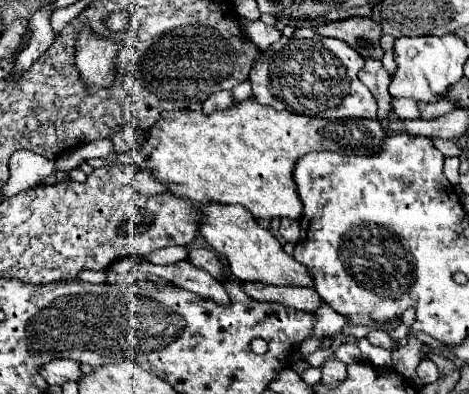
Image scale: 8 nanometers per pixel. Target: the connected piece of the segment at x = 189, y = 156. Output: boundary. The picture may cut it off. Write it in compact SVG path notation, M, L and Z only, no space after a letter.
M248 97L230 109L214 111L210 115L202 111L164 111L160 119L148 129L148 137L144 145L128 153L114 153L106 159L88 159L88 165L94 169L100 165L112 163L136 163L152 173L152 177L168 187L174 195L182 199L190 199L196 205L206 203L224 203L224 205L242 205L246 207L254 219L274 219L302 217L302 203L296 195L296 187L292 183L292 167L296 165L296 157L308 151L352 151L360 155L370 155L380 149L380 141L386 139L384 127L378 119L321 119L296 115L290 111L276 111L268 105L260 105L256 99Z

